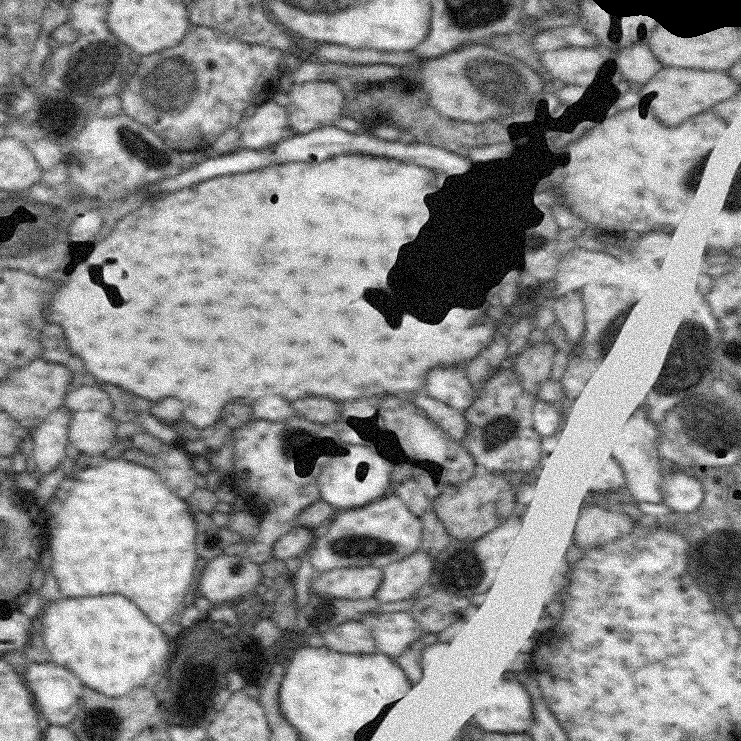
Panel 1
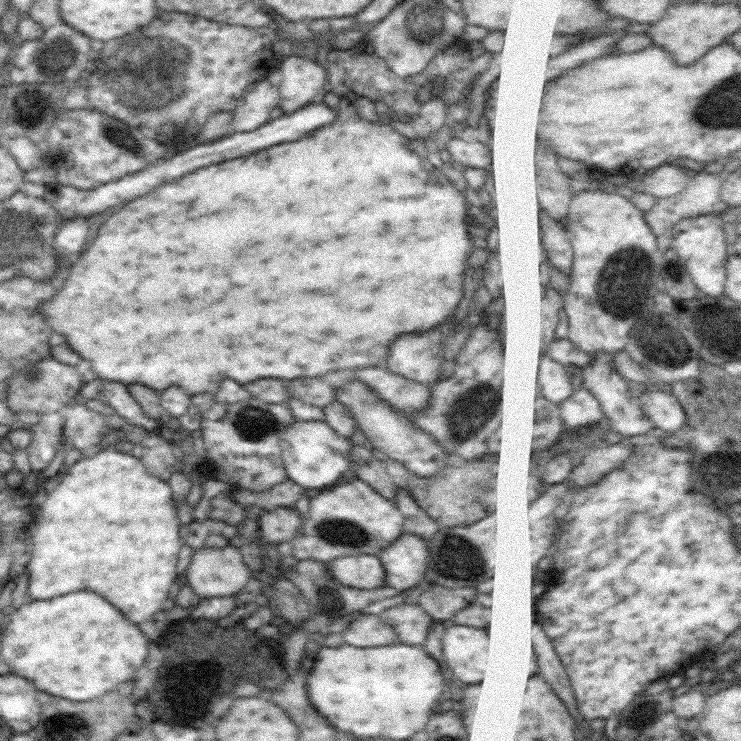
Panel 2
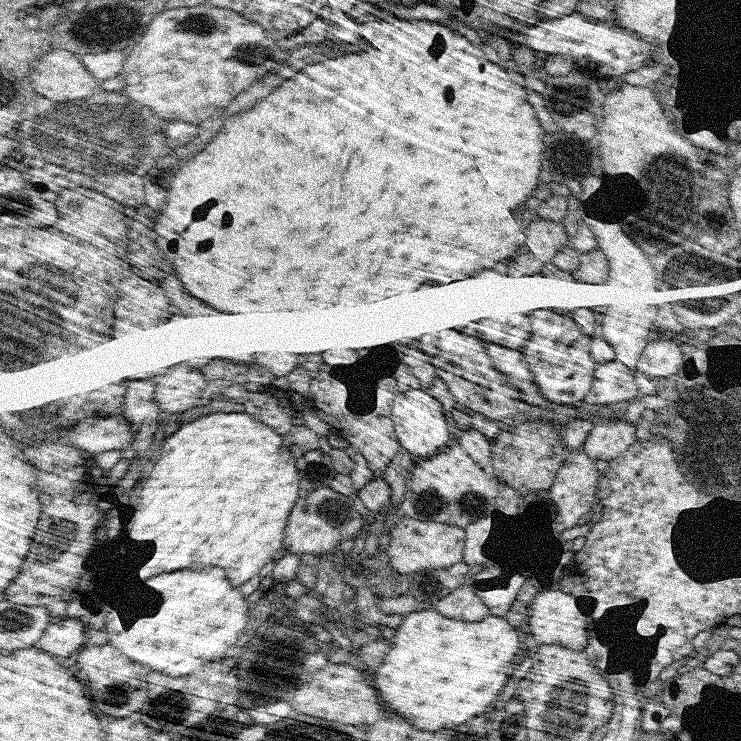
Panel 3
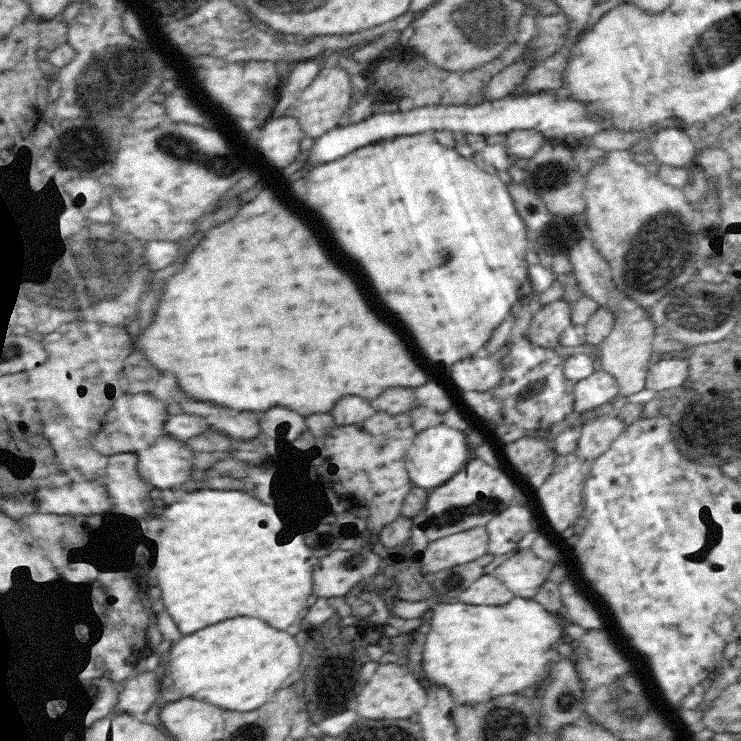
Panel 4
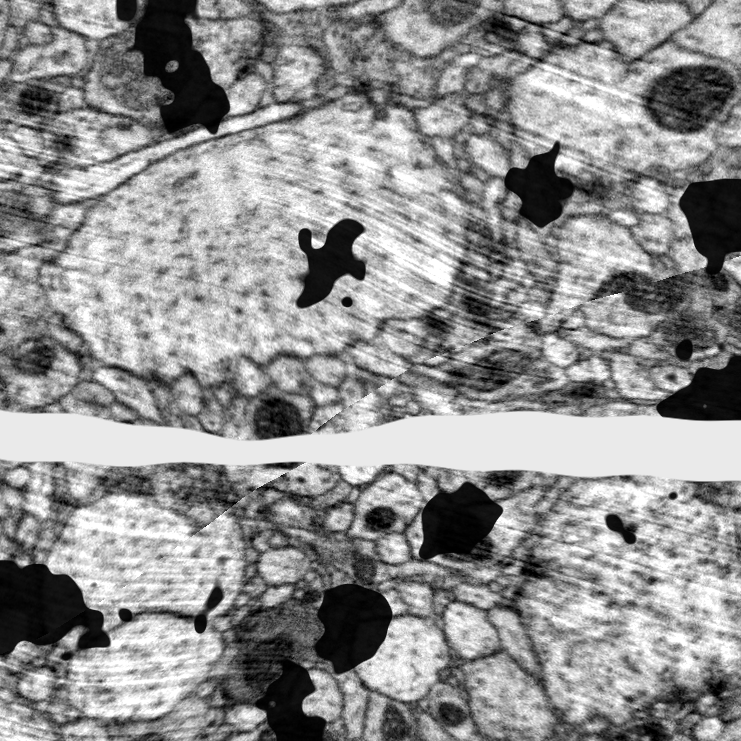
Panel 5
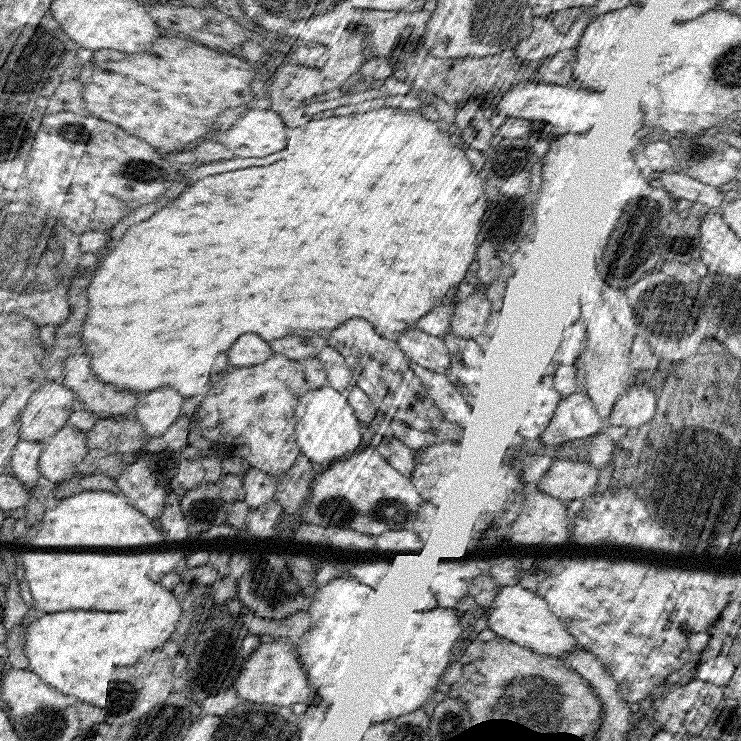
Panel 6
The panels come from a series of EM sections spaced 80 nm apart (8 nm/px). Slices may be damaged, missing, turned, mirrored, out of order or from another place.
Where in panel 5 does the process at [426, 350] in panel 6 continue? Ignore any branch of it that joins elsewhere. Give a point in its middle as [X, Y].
[404, 340]

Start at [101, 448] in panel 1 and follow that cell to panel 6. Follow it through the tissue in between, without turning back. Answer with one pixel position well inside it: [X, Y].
[61, 454]

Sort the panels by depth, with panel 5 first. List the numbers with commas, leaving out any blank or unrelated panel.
5, 2, 1, 4, 3, 6

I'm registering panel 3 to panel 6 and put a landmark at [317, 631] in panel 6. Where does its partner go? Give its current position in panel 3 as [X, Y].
[394, 661]

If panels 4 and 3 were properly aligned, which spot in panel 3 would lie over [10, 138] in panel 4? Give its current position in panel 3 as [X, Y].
[38, 3]

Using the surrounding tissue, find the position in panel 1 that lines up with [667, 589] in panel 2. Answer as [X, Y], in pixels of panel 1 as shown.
[684, 676]

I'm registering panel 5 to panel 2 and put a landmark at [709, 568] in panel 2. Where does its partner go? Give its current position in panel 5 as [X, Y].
[710, 589]

